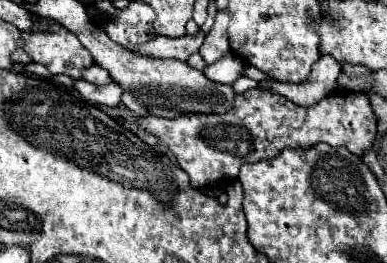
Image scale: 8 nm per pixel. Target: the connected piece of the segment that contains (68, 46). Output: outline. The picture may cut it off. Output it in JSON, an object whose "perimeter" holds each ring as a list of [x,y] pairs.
{"perimeter":[[[38,17],[38,21],[34,21],[34,31],[32,33],[22,33],[20,47],[30,55],[30,59],[34,63],[44,65],[52,75],[64,73],[72,79],[80,79],[82,69],[94,65],[92,57],[88,57],[88,51],[82,47],[78,37],[74,33],[70,33],[66,27],[62,27],[60,23],[56,23],[52,19],[46,19],[46,17]]]}

